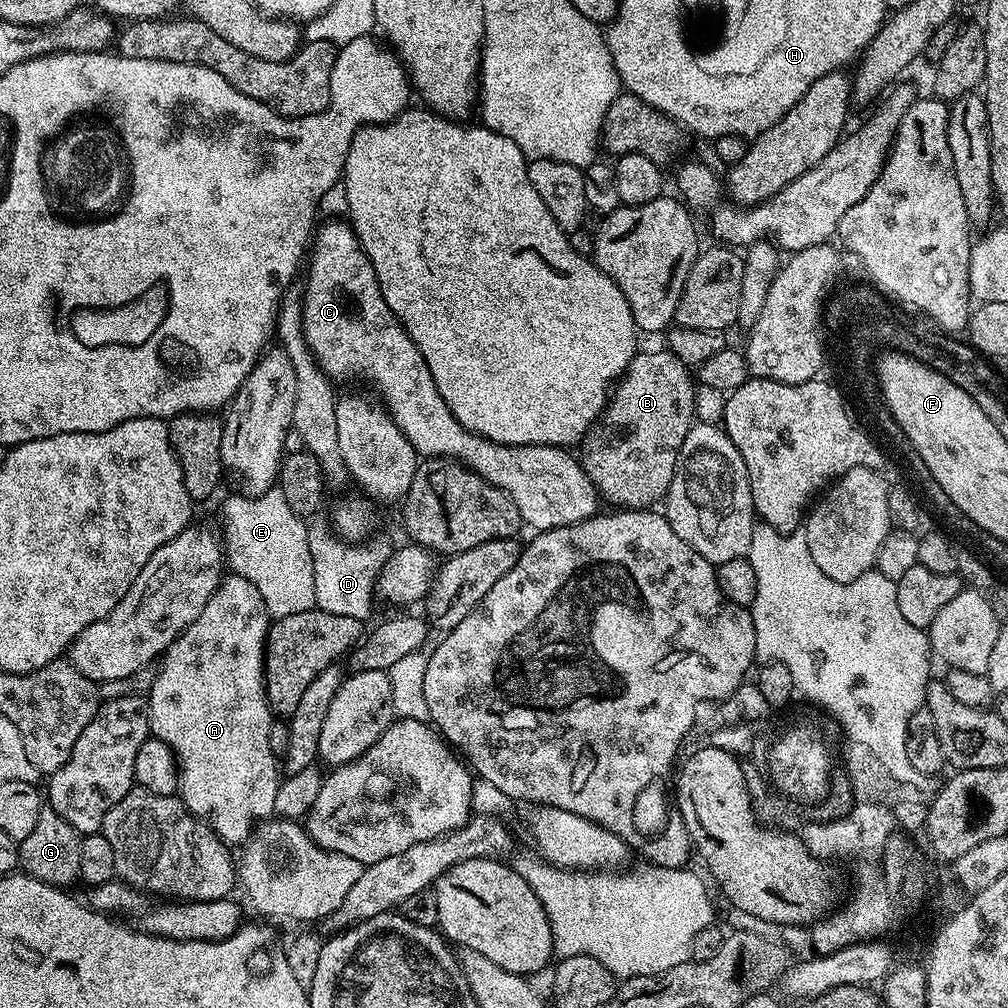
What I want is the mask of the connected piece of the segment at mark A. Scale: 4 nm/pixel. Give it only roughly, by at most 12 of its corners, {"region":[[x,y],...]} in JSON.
{"region":[[225,575],[164,651],[149,733],[229,846],[275,813],[270,615]]}

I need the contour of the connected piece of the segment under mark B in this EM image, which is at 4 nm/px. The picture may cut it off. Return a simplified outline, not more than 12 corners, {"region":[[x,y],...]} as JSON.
{"region":[[637,351],[578,459],[605,501],[667,497],[696,384]]}

